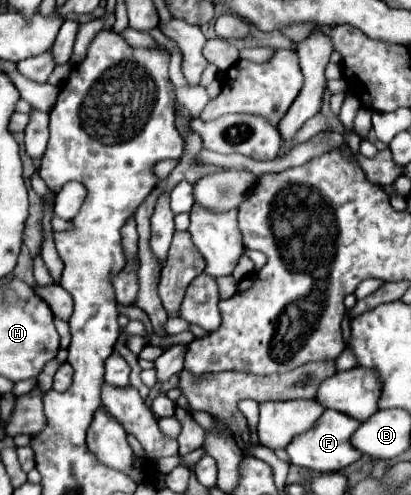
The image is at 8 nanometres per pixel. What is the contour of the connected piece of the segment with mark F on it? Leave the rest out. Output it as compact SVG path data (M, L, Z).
M327 409L305 433L299 433L297 437L293 437L293 441L285 447L285 453L289 455L291 465L307 467L307 469L321 471L321 473L339 471L343 467L349 467L351 463L355 463L361 457L361 453L349 445L349 437L357 427L359 427L359 421L345 417L339 411Z

